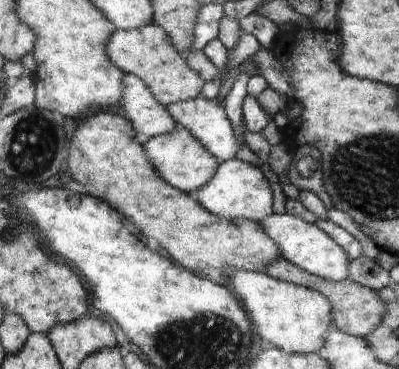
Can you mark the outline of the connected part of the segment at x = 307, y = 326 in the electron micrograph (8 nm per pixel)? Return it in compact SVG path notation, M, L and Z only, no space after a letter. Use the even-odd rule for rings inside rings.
M230 270L228 274L230 289L241 298L245 310L253 322L253 328L266 346L291 353L319 353L327 341L328 331L333 328L333 306L319 292L295 286L295 284L272 278L271 275L247 270Z

